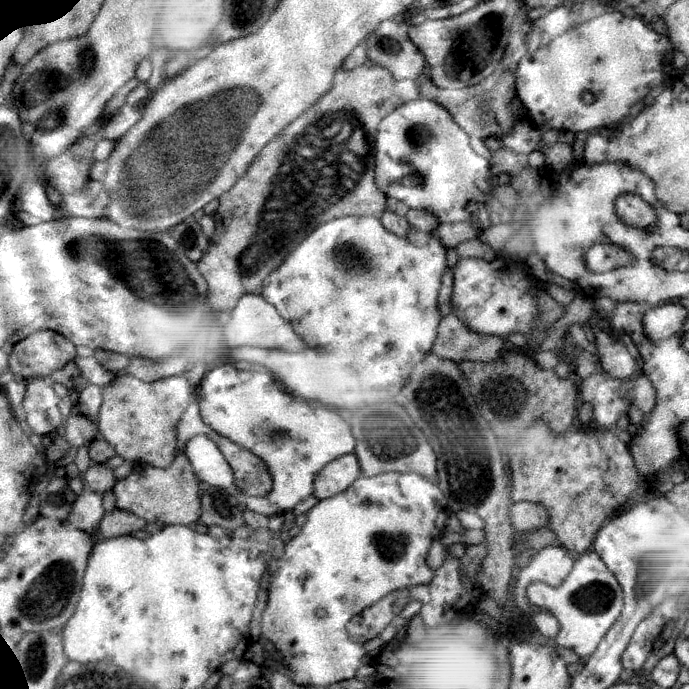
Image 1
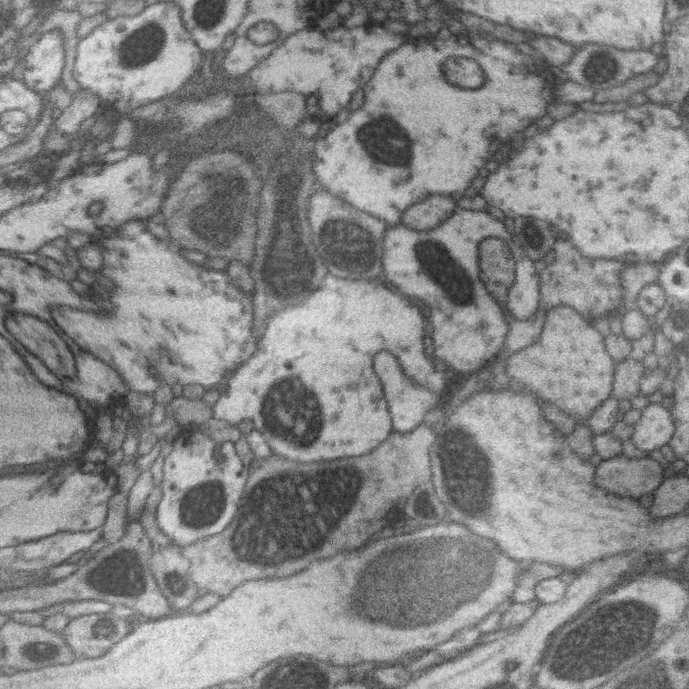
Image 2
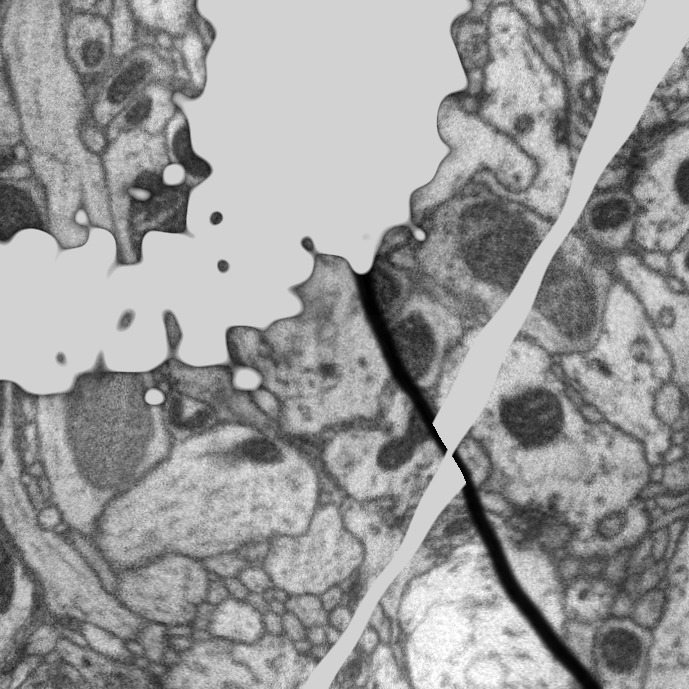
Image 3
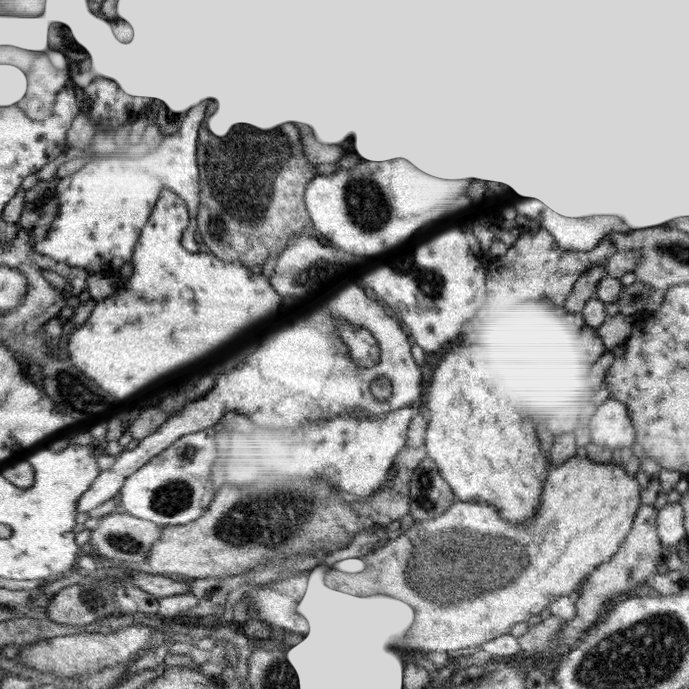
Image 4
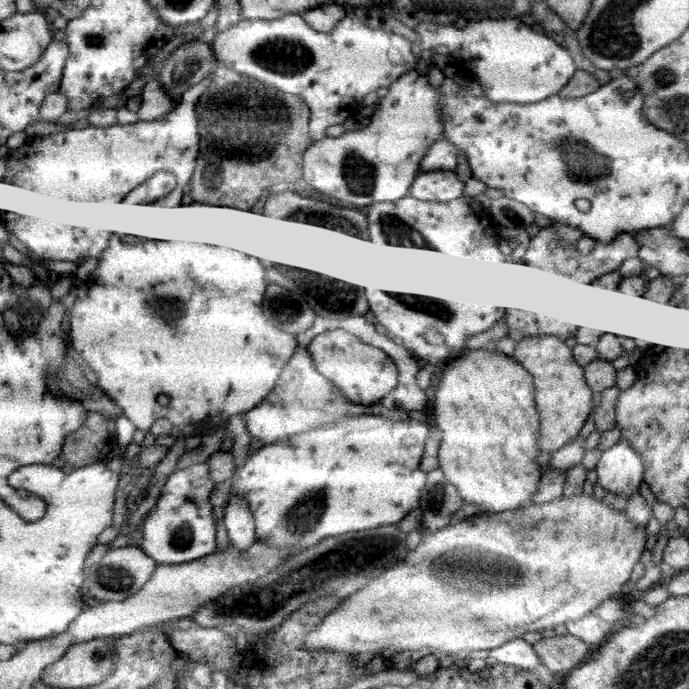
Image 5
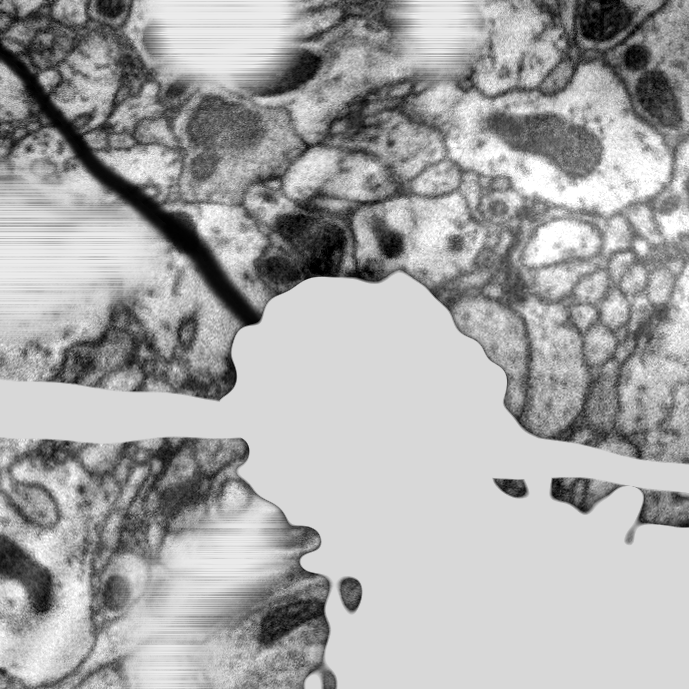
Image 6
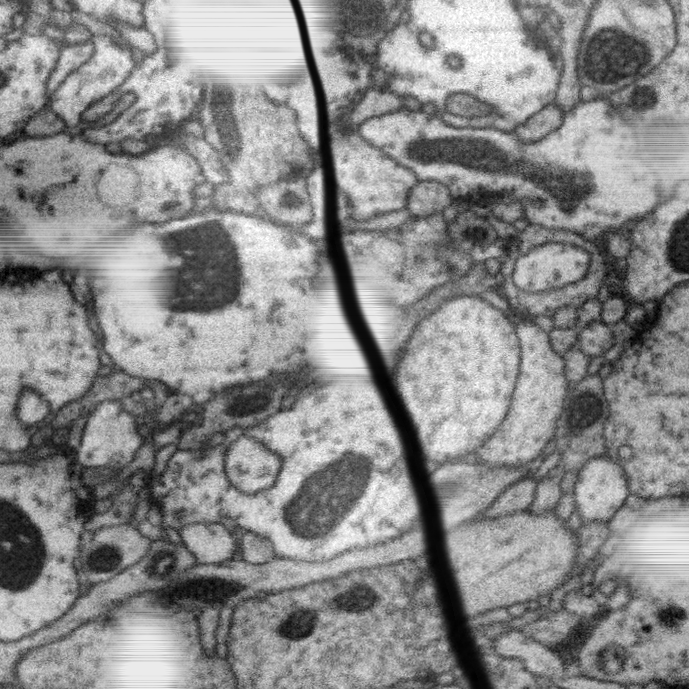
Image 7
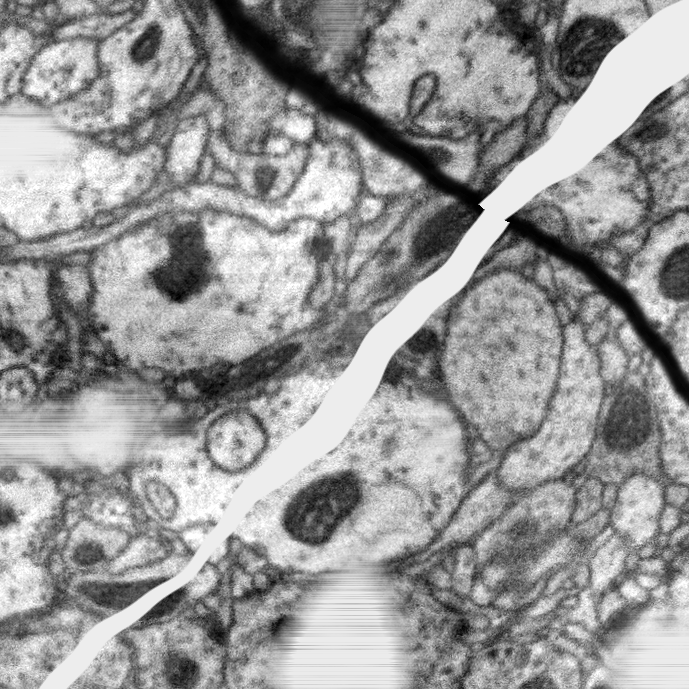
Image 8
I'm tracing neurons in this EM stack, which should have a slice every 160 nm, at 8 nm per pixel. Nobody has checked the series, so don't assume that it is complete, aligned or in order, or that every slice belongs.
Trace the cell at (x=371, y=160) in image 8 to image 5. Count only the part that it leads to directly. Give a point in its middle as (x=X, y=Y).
(x=442, y=155)

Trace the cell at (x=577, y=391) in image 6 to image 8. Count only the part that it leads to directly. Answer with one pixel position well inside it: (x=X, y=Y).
(x=567, y=435)

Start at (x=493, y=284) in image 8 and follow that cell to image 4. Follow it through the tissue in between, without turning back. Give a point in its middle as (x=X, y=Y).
(x=480, y=433)

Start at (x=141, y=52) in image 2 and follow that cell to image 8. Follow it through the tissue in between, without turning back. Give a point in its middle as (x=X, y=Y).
(x=64, y=68)

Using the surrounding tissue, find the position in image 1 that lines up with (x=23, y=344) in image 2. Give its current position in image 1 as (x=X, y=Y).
(x=651, y=215)

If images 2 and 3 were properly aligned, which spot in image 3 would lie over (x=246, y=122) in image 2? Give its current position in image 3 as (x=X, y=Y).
(x=576, y=288)

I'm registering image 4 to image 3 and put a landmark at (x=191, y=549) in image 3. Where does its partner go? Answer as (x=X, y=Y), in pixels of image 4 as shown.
(x=557, y=469)

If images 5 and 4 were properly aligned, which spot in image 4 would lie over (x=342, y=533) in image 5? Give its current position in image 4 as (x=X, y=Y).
(x=335, y=511)

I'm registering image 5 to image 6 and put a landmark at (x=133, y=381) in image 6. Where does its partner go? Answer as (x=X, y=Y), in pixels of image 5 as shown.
(x=118, y=448)

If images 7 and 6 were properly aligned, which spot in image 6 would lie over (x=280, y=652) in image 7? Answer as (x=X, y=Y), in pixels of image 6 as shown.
(x=248, y=667)

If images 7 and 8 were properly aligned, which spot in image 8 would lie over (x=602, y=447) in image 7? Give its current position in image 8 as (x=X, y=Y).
(x=646, y=442)

